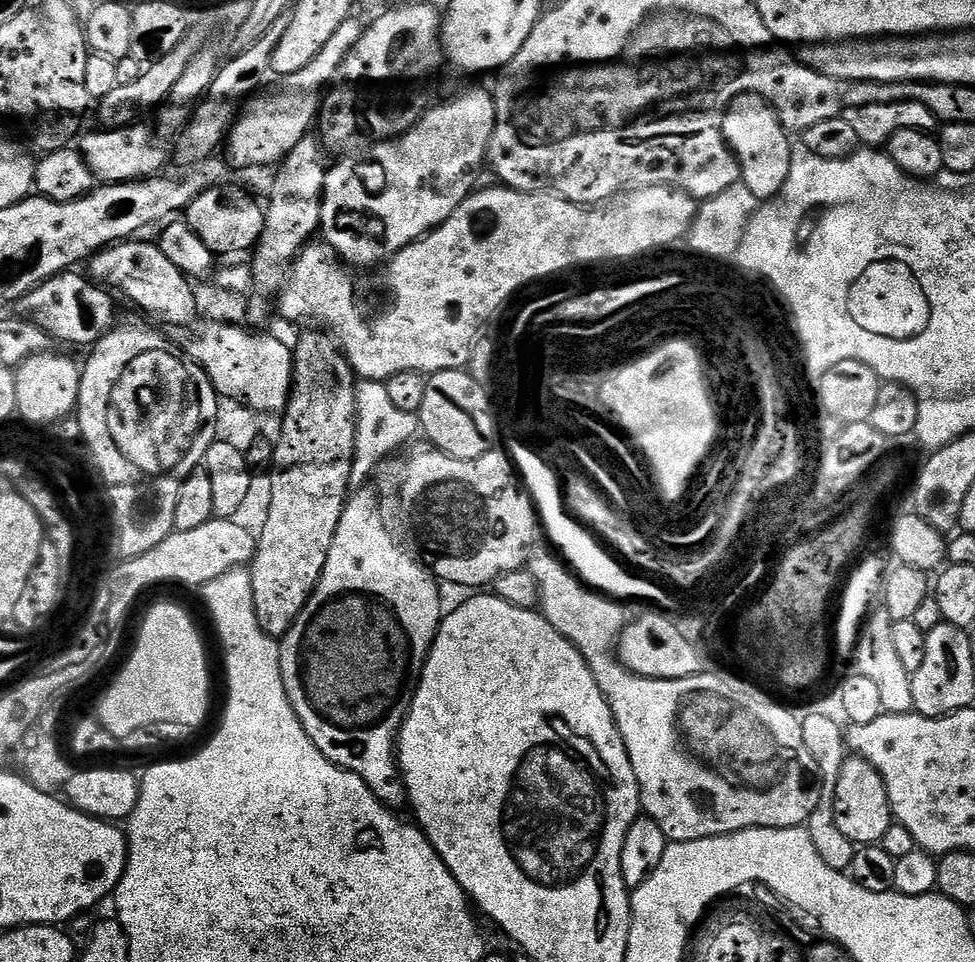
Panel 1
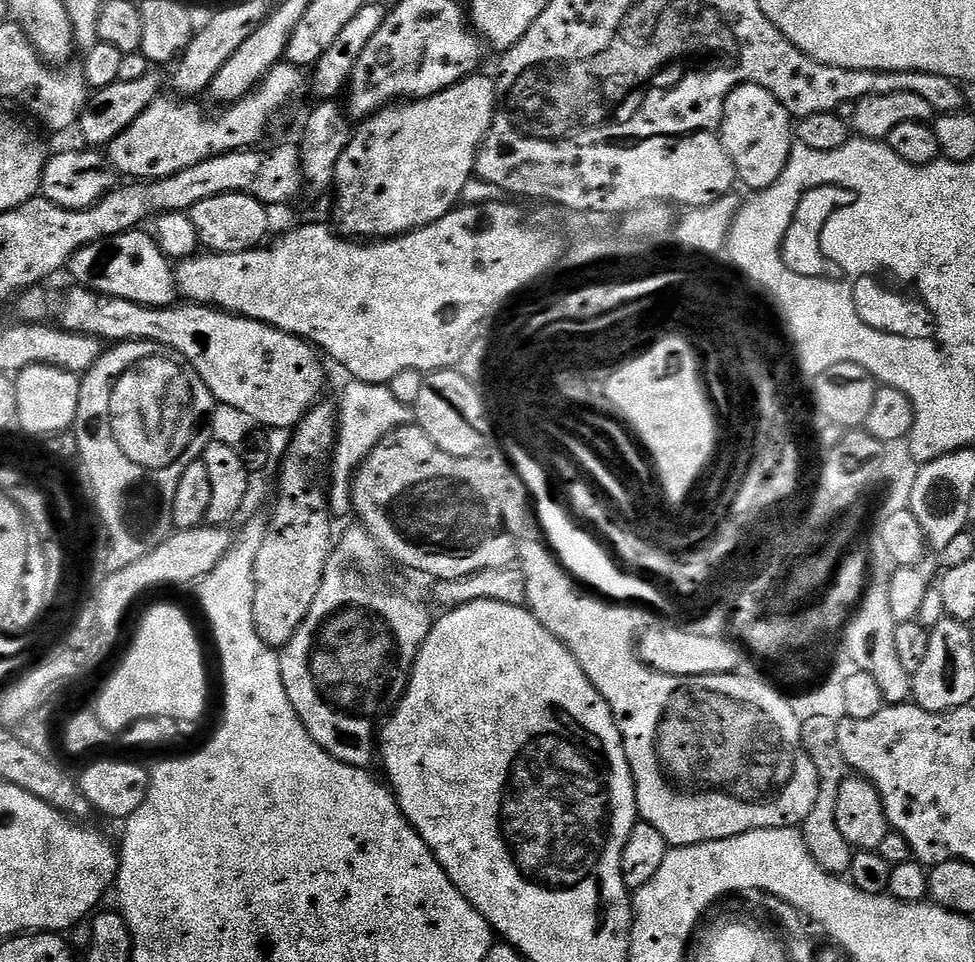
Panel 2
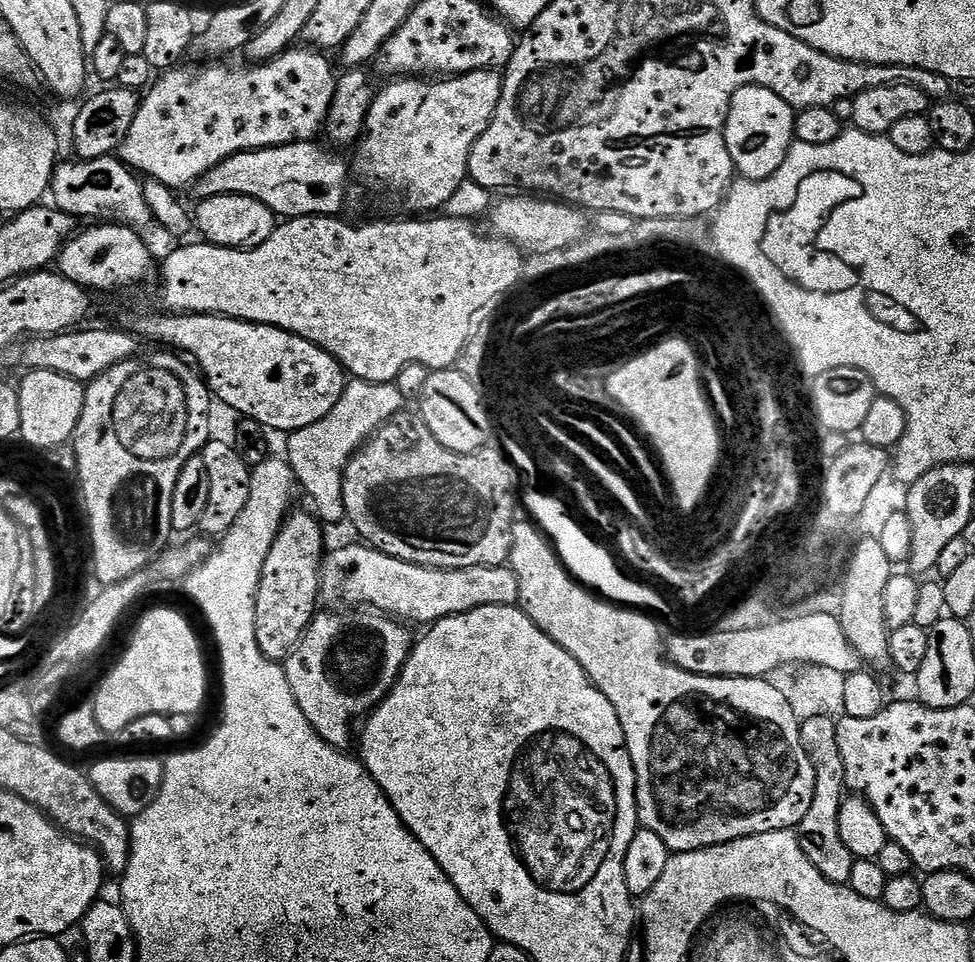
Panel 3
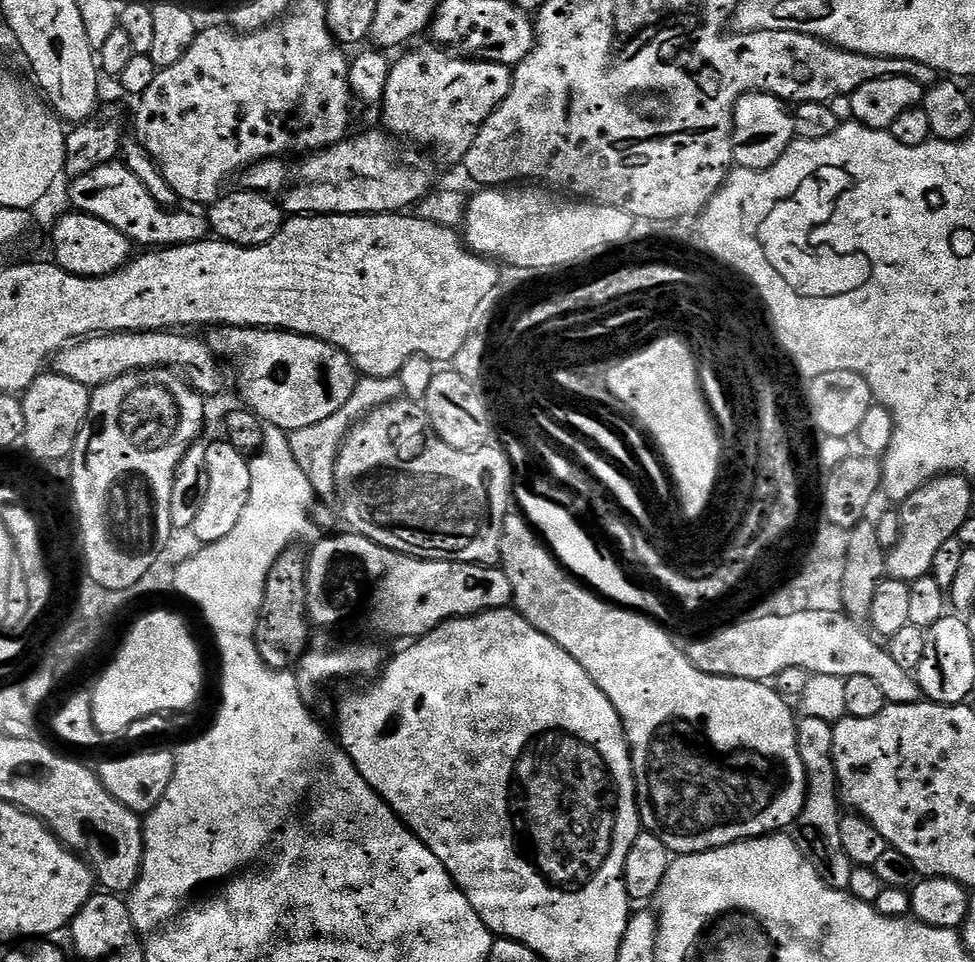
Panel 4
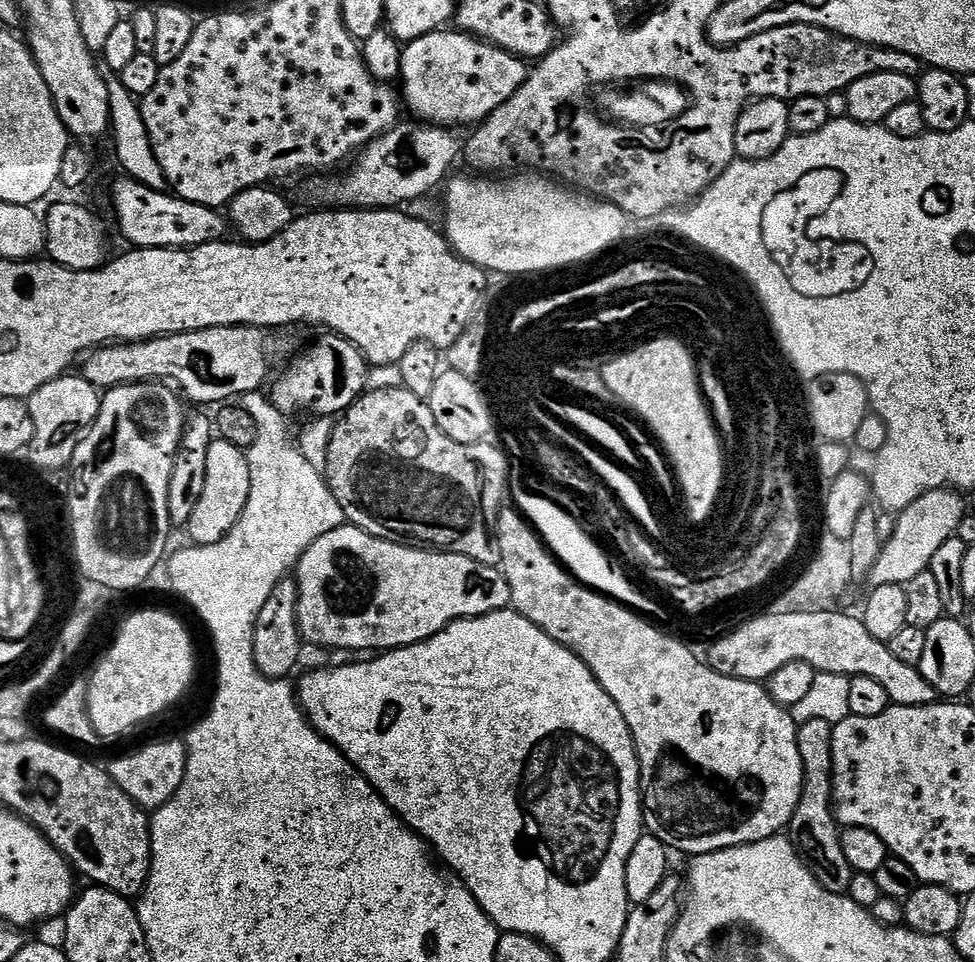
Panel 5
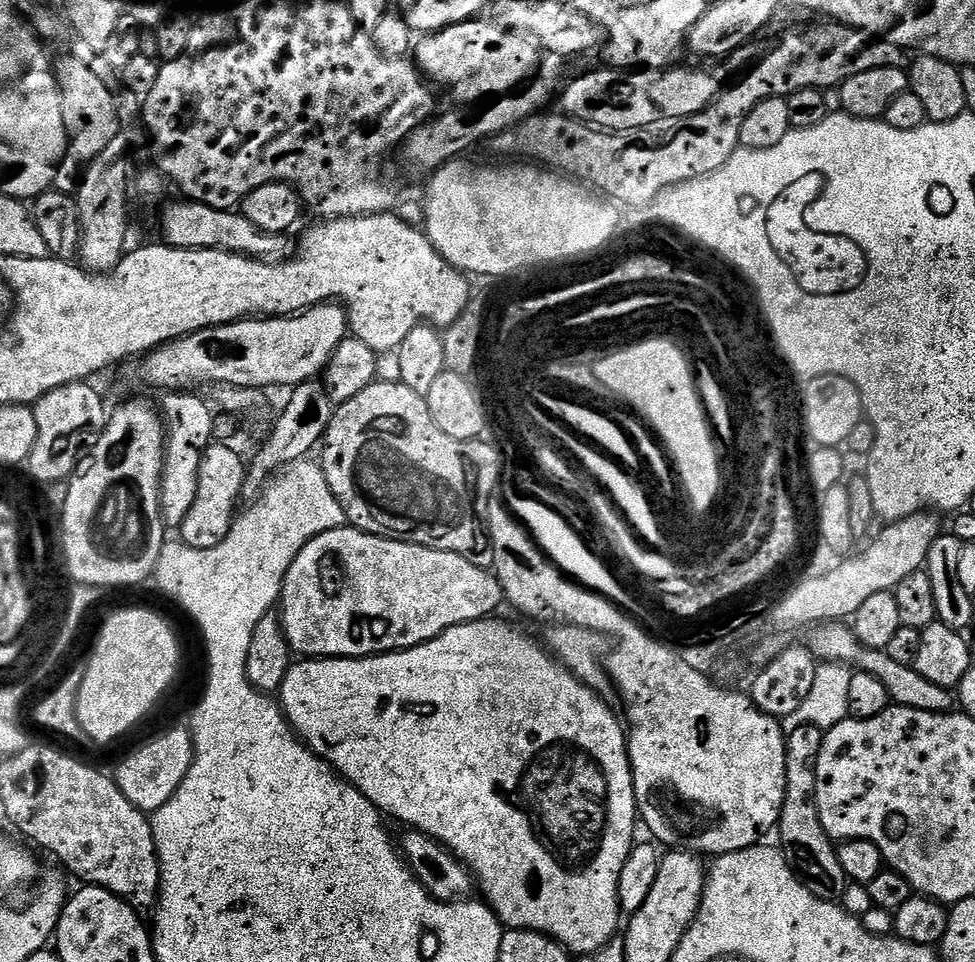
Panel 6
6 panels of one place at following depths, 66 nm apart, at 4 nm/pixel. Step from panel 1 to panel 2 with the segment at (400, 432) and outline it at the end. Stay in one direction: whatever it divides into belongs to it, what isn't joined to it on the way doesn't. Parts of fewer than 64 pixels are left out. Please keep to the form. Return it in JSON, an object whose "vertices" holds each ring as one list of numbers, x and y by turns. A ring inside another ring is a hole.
{"vertices":[[360,380,348,382,342,394,337,427,336,446,332,455,332,484,328,486,328,504,335,519,349,516,353,513,352,486,355,481,355,472,363,464,366,457,385,439,393,430,402,425,415,421,415,409,411,405,398,402,394,398,391,387,387,385,368,384]]}

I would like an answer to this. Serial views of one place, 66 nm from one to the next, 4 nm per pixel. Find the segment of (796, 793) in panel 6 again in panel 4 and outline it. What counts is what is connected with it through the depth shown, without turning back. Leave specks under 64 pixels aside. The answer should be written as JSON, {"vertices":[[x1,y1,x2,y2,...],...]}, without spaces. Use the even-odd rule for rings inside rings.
{"vertices":[[803,717,797,723,796,733,798,734,798,754,802,754,802,766,808,775,808,797,804,803,802,814,796,819,794,825,794,839,798,850,802,850,802,854,812,863,814,870,818,870,818,874,824,879,826,886,847,890,854,866,850,862,846,850,842,850,842,830,840,829,842,801,840,783,836,777,836,767,834,766,834,727,831,723,823,721,822,718]]}

